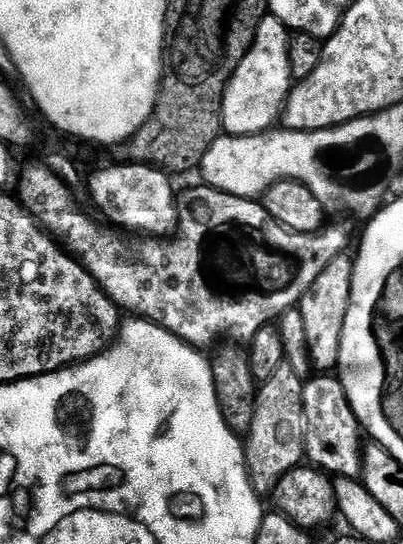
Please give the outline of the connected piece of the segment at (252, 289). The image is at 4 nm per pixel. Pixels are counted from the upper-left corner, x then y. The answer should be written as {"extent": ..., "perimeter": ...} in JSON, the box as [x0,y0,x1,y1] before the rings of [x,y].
{"extent":[21,165,351,348],"perimeter":[[[46,165],[31,166],[23,180],[21,202],[40,219],[45,218],[46,225],[56,235],[71,234],[71,239],[65,242],[66,249],[81,259],[120,311],[132,310],[132,315],[158,322],[188,346],[196,348],[214,347],[223,333],[232,333],[237,340],[250,340],[260,328],[274,323],[285,311],[298,307],[313,280],[317,280],[333,260],[344,257],[351,242],[351,230],[347,226],[327,224],[312,234],[293,232],[273,220],[262,201],[238,198],[211,185],[192,192],[191,203],[185,206],[185,221],[178,236],[171,240],[173,242],[168,246],[154,246],[151,243],[154,241],[144,241],[147,243],[139,254],[139,262],[135,262],[126,244],[79,210],[71,194],[74,194],[72,187]]]}

